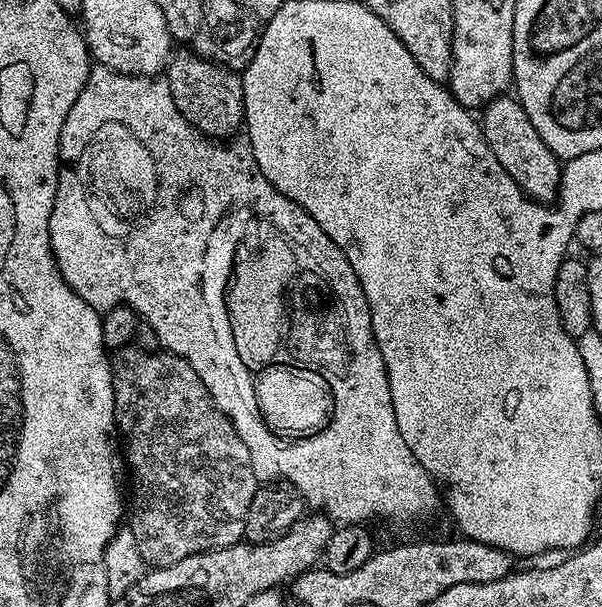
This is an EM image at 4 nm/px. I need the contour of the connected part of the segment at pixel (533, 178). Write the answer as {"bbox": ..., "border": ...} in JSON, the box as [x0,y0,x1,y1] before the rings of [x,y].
{"bbox":[478,93,562,205],"border":[[[508,93],[491,99],[482,109],[478,122],[484,131],[486,145],[490,145],[490,153],[494,153],[494,157],[498,157],[498,165],[502,165],[502,169],[506,169],[506,173],[510,173],[510,177],[514,177],[514,181],[524,190],[524,194],[528,198],[545,205],[551,204],[557,198],[560,190],[562,163],[546,145],[546,141],[542,141],[542,137],[538,137],[538,129],[534,129],[530,117],[526,117],[526,109],[522,109],[519,99]]]}

